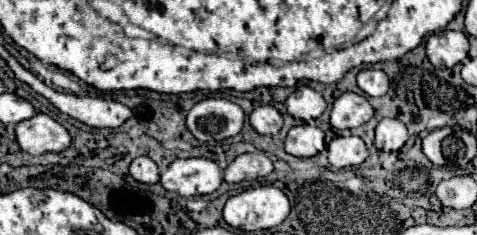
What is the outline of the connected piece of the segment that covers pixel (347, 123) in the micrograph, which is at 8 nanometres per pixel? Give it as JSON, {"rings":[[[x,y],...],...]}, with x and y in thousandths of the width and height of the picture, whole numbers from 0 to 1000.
{"rings":[[[717,396],[692,481],[692,532],[700,549],[742,549],[776,515],[784,489],[780,447],[767,430],[767,413],[751,396]]]}

